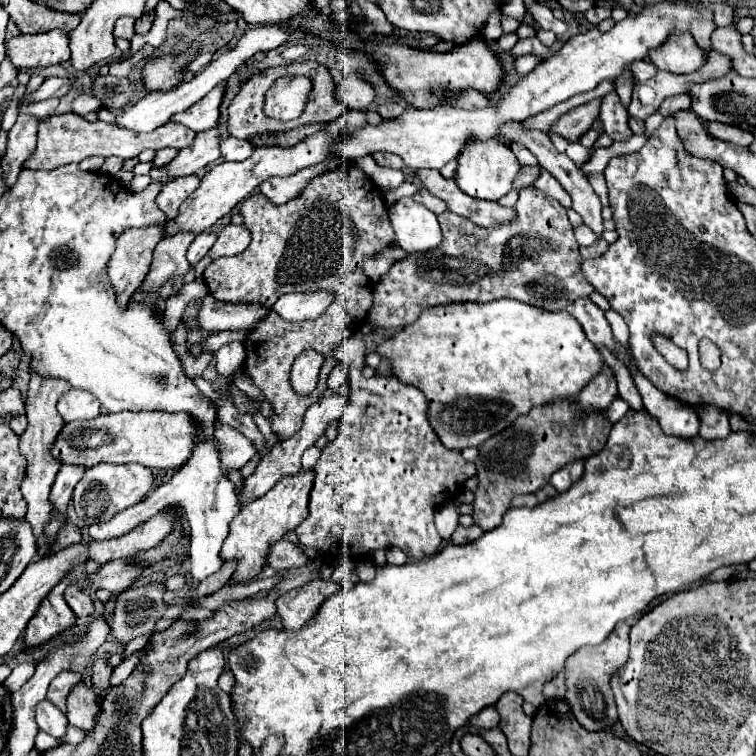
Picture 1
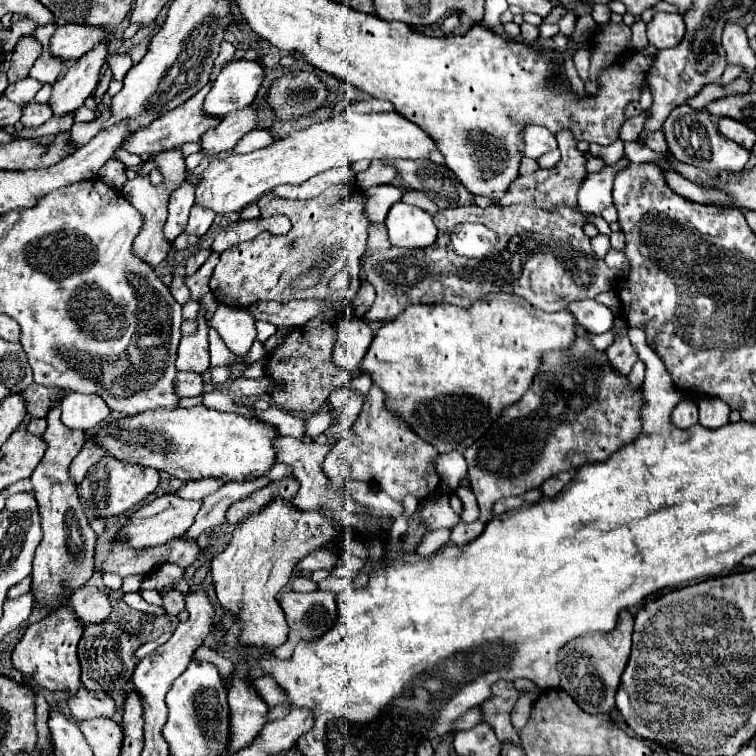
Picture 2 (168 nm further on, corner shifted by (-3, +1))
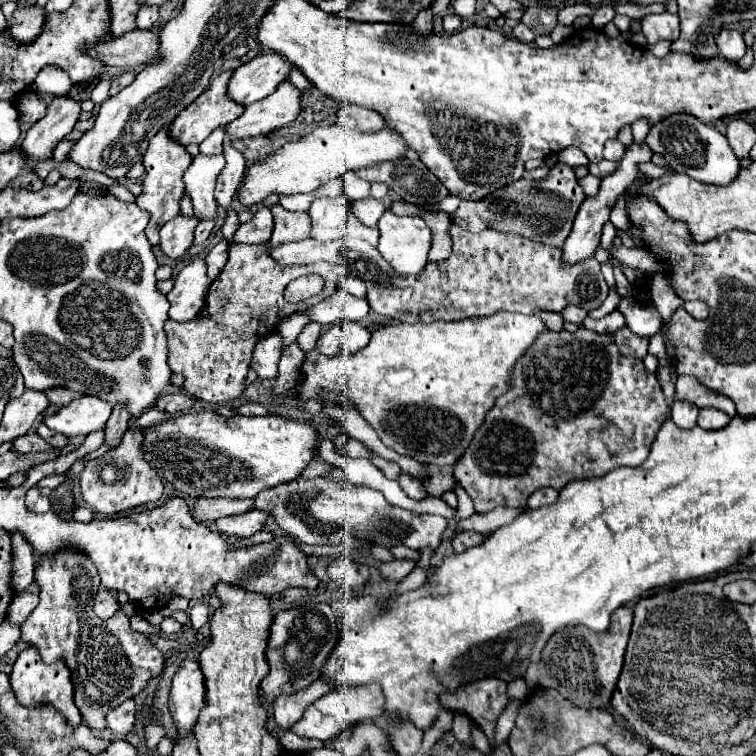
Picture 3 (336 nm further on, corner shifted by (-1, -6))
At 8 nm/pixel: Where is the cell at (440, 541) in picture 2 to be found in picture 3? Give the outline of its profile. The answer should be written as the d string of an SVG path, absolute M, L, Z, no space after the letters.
M391 560L391 562L383 562L379 566L379 574L389 580L389 582L399 582L403 580L411 570L415 568L415 562L409 560Z

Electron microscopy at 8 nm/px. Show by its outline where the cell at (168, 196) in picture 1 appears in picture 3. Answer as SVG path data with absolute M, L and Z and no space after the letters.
M177 216L175 220L169 220L161 228L161 242L159 242L161 252L171 260L185 256L193 244L195 226L197 226L197 220L187 216Z

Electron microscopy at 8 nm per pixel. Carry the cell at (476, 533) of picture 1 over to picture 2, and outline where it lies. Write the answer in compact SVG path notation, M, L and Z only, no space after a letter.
M473 521L473 523L457 523L451 529L451 541L455 545L465 545L469 541L473 541L475 537L479 537L483 533L485 525L481 521Z

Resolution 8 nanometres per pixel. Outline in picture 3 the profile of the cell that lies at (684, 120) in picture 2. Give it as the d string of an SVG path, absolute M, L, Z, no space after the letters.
M675 114L671 118L655 124L649 130L645 144L651 148L651 152L661 154L675 172L687 174L699 182L729 184L731 180L735 180L735 176L739 174L739 168L741 168L727 138L713 126L707 126L689 114Z

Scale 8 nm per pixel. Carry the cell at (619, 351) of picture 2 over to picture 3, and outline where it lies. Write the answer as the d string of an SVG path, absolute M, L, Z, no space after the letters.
M627 326L619 328L613 336L615 336L615 342L619 346L619 352L623 352L623 356L635 356L641 360L647 356L647 346L649 346L647 336L635 336Z

